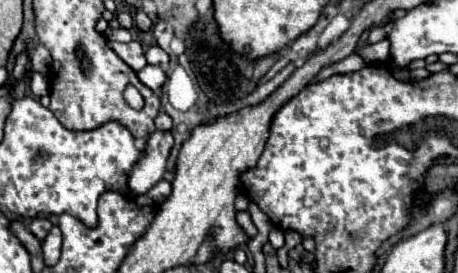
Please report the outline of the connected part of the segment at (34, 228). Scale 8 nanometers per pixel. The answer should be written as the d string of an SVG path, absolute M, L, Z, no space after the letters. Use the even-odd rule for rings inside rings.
M33 218L31 226L29 226L29 230L31 230L39 240L45 238L45 234L49 232L49 228L51 228L51 222L49 222L47 218Z

